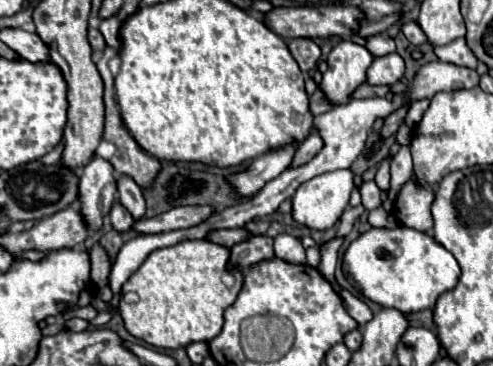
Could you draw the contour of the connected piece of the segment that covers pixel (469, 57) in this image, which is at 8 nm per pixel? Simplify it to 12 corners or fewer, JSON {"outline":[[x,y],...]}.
{"outline":[[465,38],[435,46],[439,60],[477,68],[477,58]]}

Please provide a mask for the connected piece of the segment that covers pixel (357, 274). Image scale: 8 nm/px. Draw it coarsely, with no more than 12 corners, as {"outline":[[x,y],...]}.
{"outline":[[371,228],[343,270],[403,314],[433,308],[461,268],[431,236]]}

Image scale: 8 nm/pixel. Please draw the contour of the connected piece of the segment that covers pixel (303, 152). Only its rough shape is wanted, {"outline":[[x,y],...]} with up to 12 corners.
{"outline":[[315,132],[299,144],[289,168],[307,164],[321,150]]}

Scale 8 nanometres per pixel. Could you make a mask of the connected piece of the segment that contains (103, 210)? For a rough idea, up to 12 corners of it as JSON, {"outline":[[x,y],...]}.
{"outline":[[95,156],[79,180],[89,230],[103,226],[117,200],[113,166]]}

